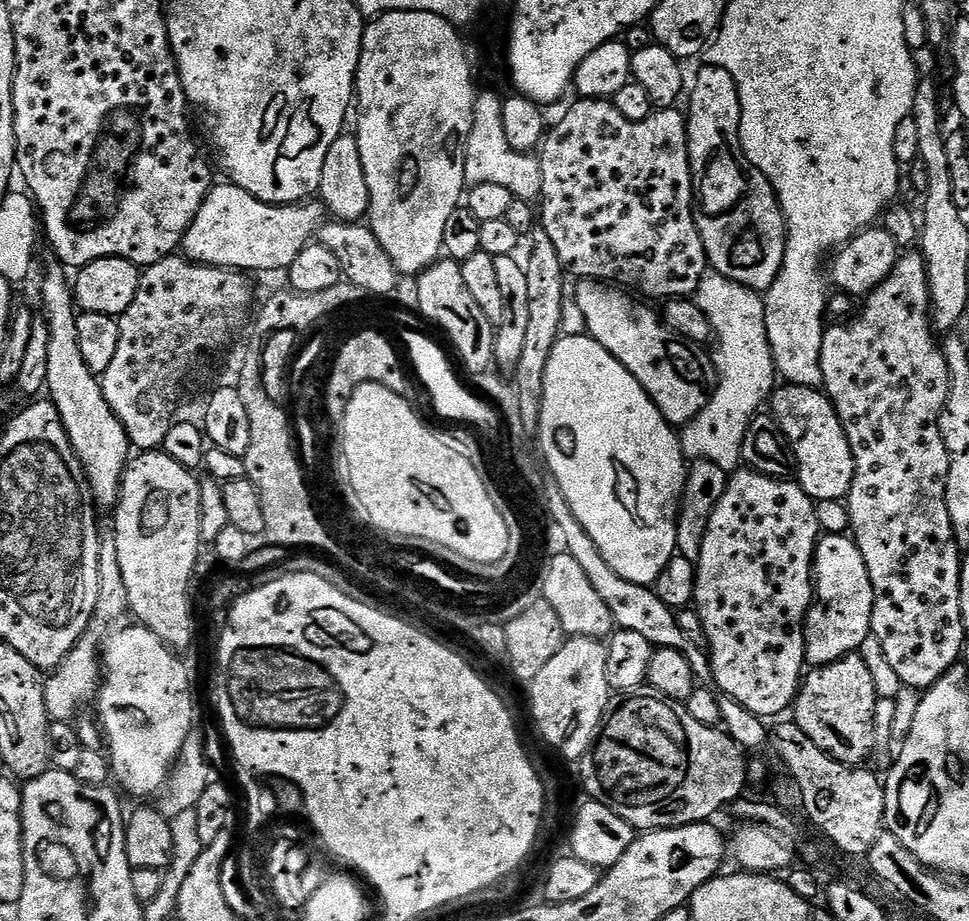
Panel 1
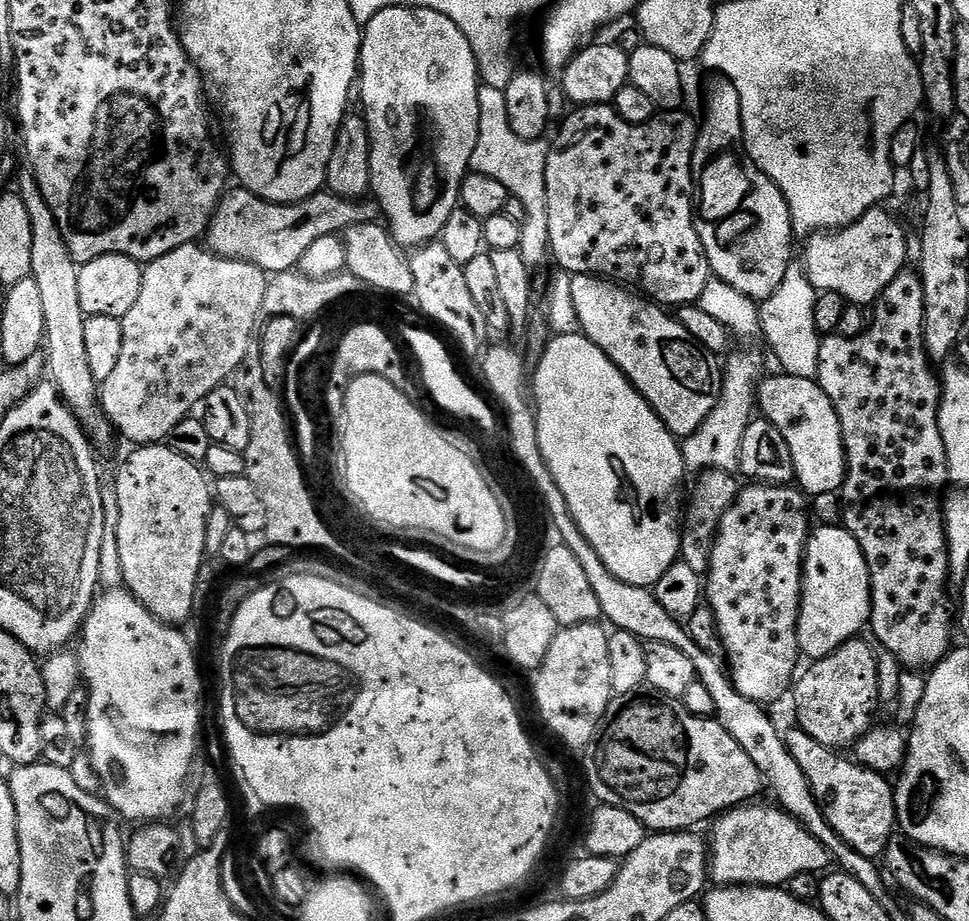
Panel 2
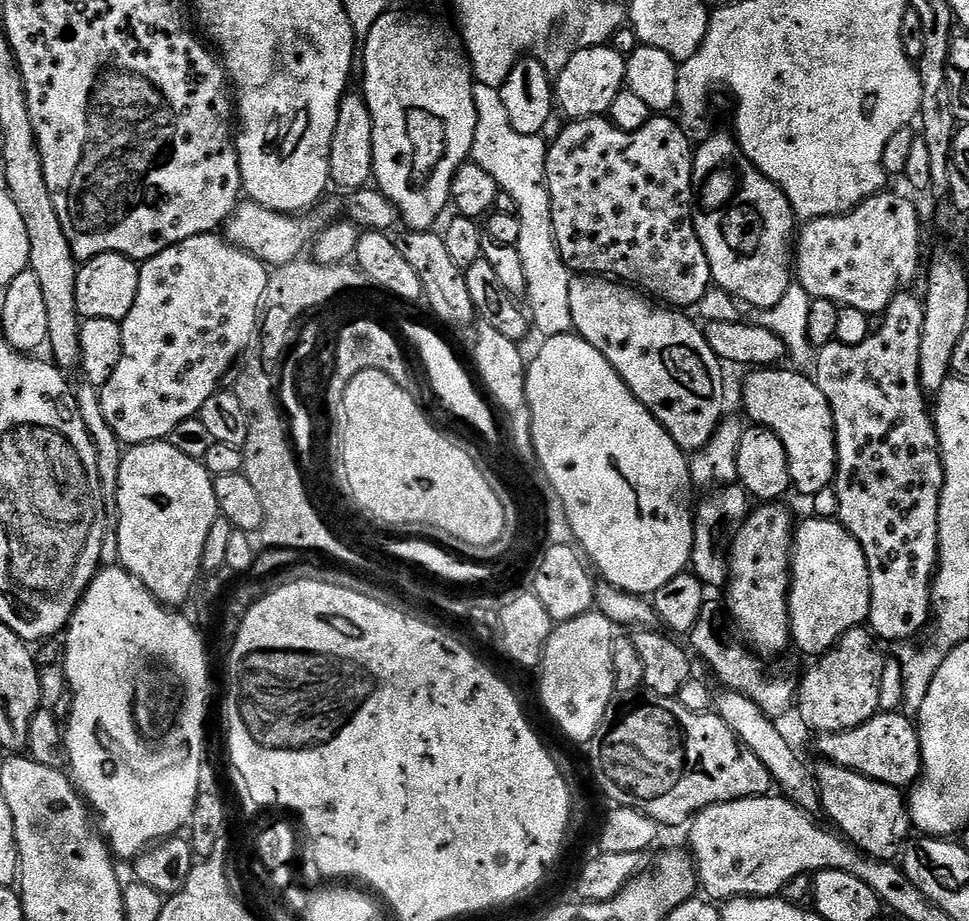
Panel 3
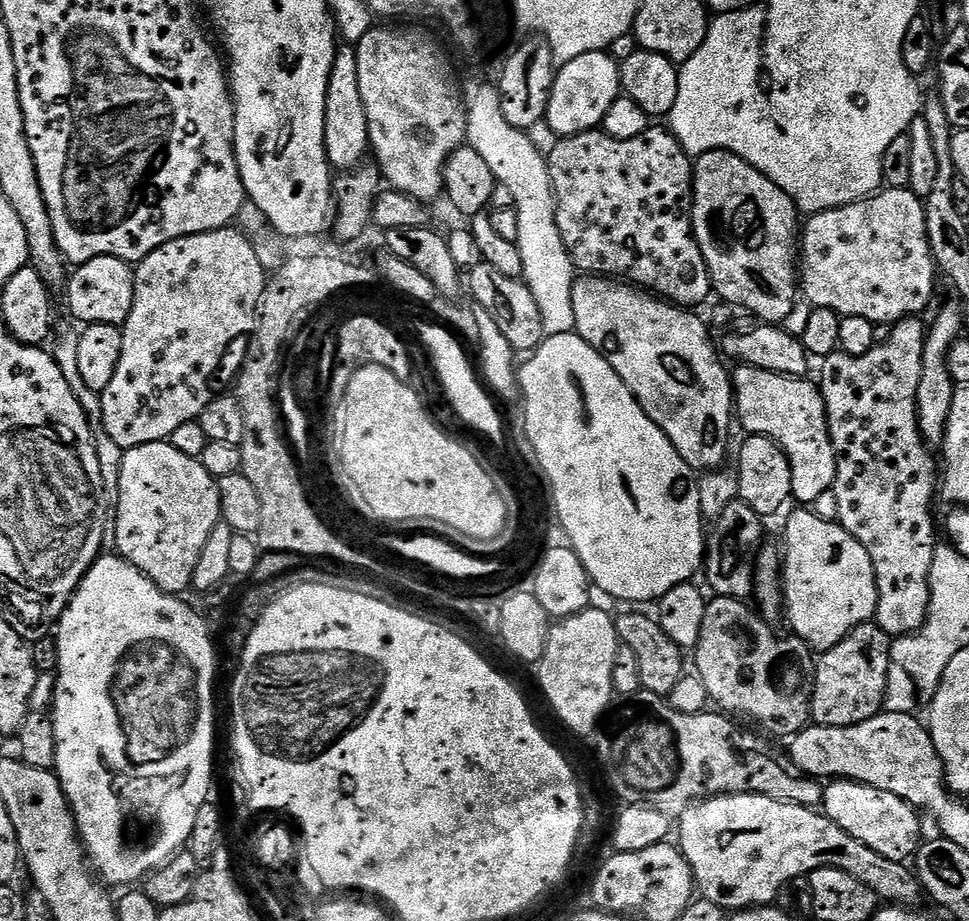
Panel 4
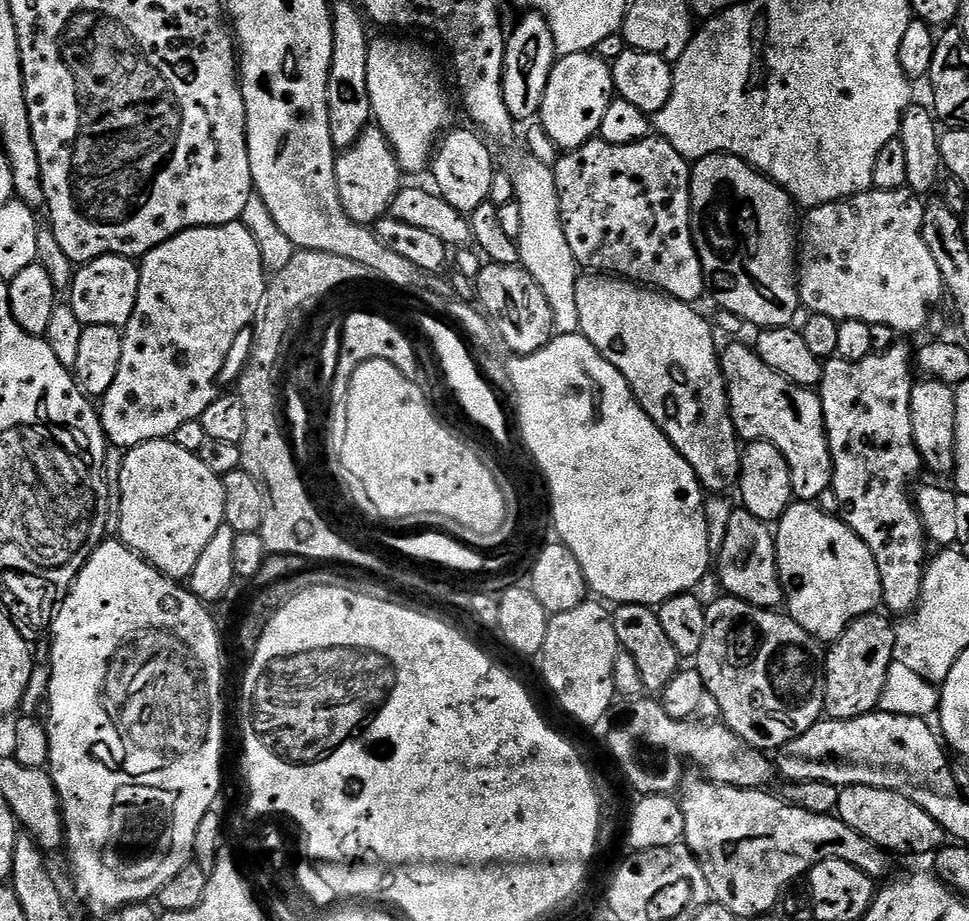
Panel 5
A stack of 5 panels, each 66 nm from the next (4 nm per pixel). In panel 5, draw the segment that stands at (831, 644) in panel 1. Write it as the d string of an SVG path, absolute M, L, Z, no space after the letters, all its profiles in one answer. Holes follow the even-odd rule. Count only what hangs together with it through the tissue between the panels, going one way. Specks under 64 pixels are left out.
M794 502L780 515L780 519L774 528L774 535L776 537L776 565L780 571L780 584L784 587L787 615L791 616L794 622L798 622L798 626L802 626L802 630L806 630L806 634L810 634L813 640L835 642L854 621L863 616L873 615L881 607L882 578L878 574L878 562L874 562L874 554L870 554L866 542L862 542L862 538L858 538L858 534L854 534L854 530L850 530L850 526L846 526L839 515L824 512L812 502Z

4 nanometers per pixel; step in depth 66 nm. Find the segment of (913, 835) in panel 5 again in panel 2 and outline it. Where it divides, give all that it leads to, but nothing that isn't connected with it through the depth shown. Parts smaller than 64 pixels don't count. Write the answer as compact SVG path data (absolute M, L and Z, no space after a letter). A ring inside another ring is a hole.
M792 726L792 729L786 732L783 739L790 754L794 756L795 762L798 762L798 765L802 768L802 773L809 780L810 790L820 805L820 810L829 826L858 854L873 861L883 857L884 851L888 849L890 837L898 828L896 823L896 794L893 785L891 783L887 784L884 781L887 779L881 773L872 772L864 765L856 763L855 759L848 757L847 760L844 757L847 755L822 746L814 738L810 738L810 734L806 734L799 726Z

